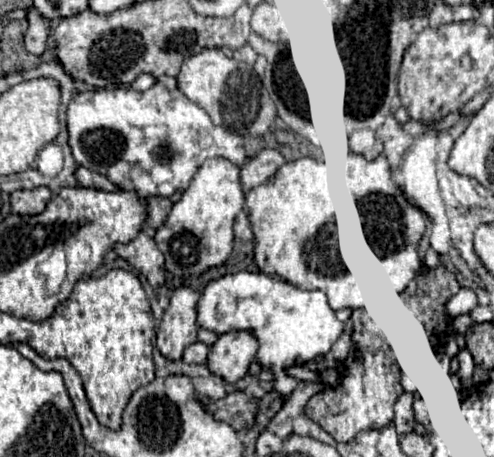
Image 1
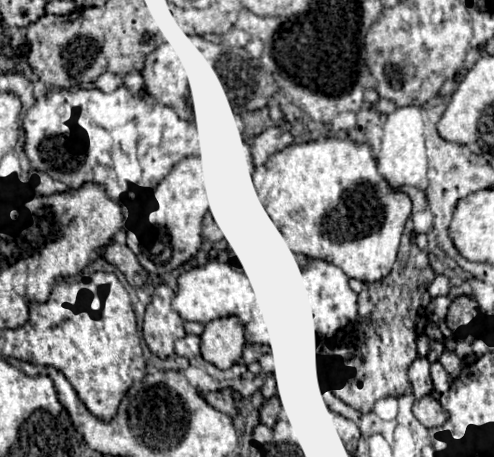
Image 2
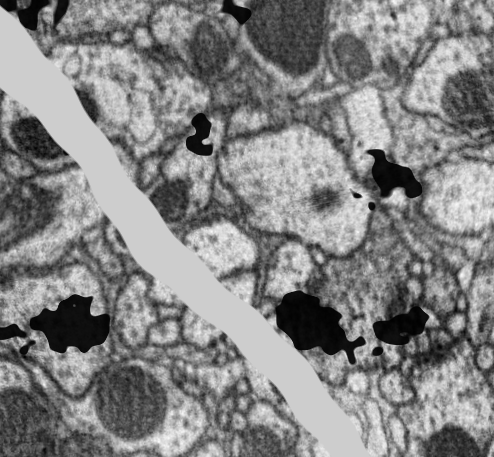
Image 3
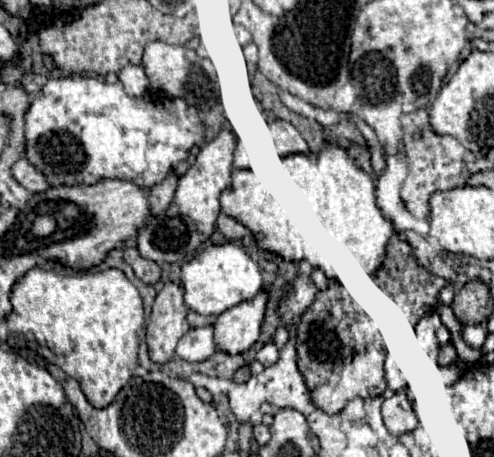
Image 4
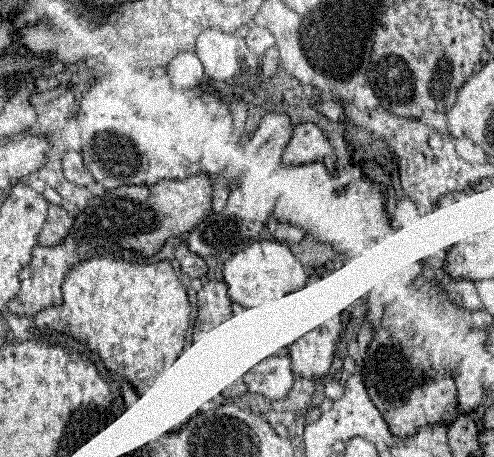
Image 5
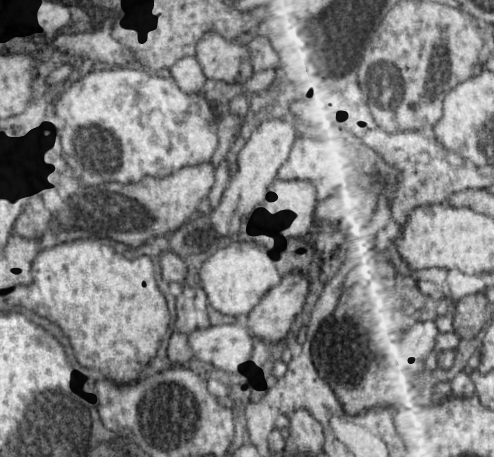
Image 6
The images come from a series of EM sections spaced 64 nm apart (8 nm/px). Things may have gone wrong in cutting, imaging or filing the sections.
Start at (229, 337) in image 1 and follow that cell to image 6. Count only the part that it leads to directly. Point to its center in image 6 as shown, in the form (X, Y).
(271, 321)

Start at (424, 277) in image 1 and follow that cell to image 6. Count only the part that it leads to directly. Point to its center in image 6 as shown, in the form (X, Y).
(364, 350)

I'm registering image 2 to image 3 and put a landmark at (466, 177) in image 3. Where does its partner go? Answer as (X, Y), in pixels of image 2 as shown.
(484, 209)

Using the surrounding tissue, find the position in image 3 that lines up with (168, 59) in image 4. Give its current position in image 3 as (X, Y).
(177, 17)

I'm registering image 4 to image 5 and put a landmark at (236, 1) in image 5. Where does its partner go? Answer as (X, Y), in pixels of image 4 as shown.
(185, 10)

